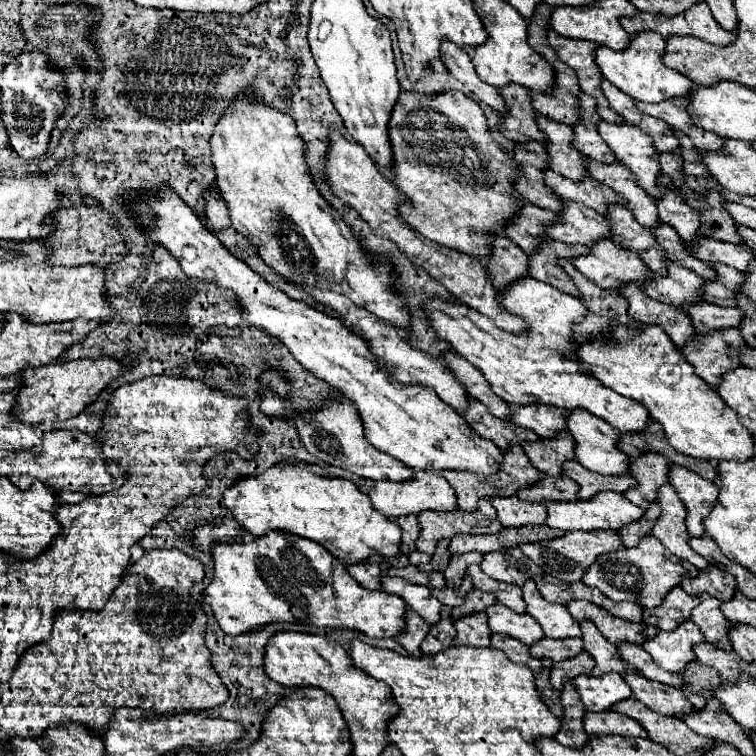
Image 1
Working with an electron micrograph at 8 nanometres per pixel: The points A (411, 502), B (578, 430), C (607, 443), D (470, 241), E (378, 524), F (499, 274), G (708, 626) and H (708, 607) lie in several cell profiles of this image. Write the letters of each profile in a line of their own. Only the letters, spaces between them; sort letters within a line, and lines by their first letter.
A
B C
D
E
F
G H

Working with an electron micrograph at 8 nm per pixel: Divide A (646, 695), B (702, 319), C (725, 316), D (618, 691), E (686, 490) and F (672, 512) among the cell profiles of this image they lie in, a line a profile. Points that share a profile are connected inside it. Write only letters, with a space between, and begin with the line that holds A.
A
B C
D
E
F

